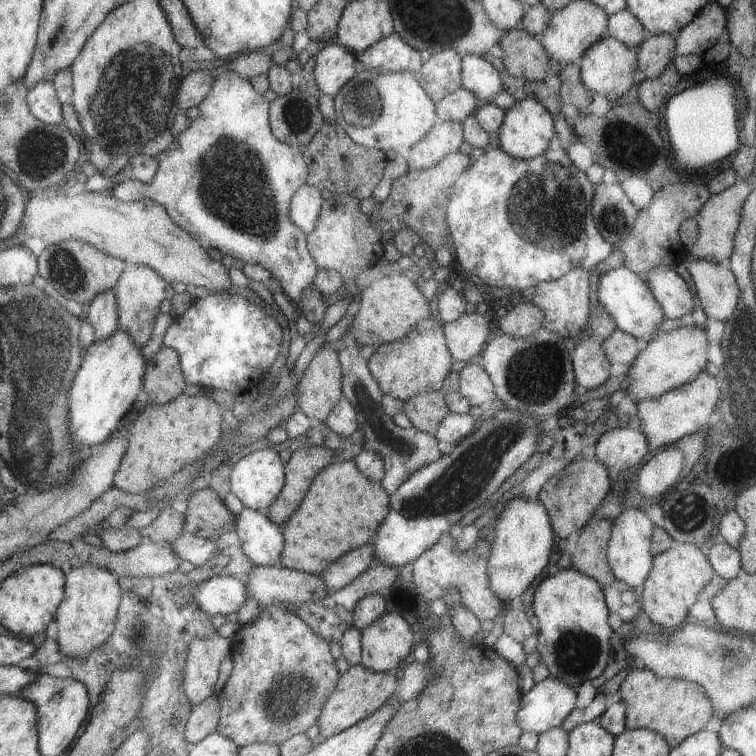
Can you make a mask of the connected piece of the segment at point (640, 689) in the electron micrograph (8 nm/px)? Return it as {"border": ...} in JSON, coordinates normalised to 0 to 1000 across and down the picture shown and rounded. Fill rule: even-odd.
{"border":[[[836,886],[821,903],[819,914],[828,933],[828,964],[857,964],[872,971],[888,989],[929,966],[943,947],[940,926],[918,901],[868,894],[861,886]]]}

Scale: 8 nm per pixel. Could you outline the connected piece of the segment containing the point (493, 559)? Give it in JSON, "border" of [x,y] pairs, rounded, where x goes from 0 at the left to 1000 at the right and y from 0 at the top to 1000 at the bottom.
{"border":[[[675,656],[656,688],[655,709],[644,741],[644,761],[648,780],[667,802],[675,794],[685,798],[706,765],[726,754],[725,741],[730,725],[735,722],[735,709],[724,675],[713,661],[698,664],[692,656]]]}

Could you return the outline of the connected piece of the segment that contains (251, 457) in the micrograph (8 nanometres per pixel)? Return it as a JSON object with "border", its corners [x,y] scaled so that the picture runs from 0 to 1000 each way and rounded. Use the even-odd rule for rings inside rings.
{"border":[[[351,593],[339,595],[312,611],[303,627],[304,656],[315,659],[325,673],[352,675],[373,648],[377,639],[377,615],[368,597]]]}

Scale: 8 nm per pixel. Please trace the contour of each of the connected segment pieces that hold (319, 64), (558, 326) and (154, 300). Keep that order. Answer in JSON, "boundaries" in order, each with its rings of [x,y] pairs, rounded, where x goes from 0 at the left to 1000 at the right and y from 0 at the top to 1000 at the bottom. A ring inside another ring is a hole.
{"boundaries":[[[[442,54],[427,58],[426,66],[415,77],[414,99],[426,126],[443,128],[474,95],[471,71]]],[[[759,353],[731,372],[717,372],[708,381],[706,401],[720,413],[718,433],[745,444],[746,447],[765,446],[776,430],[780,410],[780,361],[778,356]]],[[[175,351],[159,364],[149,381],[155,394],[156,433],[167,438],[187,460],[198,450],[206,419],[212,413],[212,401],[218,396],[217,386],[222,374],[224,370],[216,369],[202,354],[193,351]]]]}

